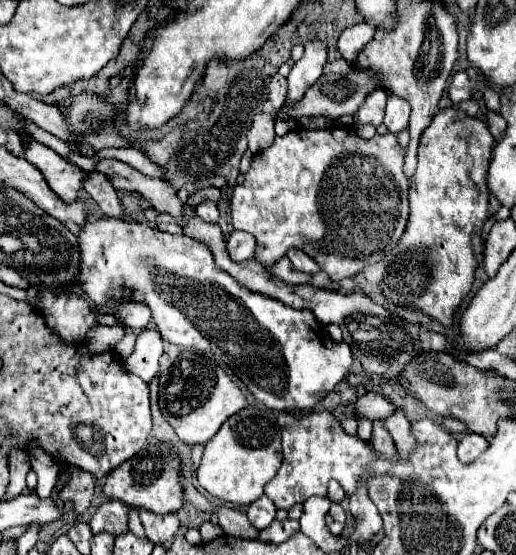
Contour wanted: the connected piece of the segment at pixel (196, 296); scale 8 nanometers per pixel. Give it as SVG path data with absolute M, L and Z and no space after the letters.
M99 219L95 223L87 223L79 231L79 245L81 275L77 277L77 283L91 301L103 303L105 297L117 297L123 301L147 303L165 341L185 349L193 347L209 351L213 355L225 353L225 365L245 383L251 395L269 409L283 413L289 411L295 415L309 413L351 373L353 357L349 345L331 341L325 325L319 325L311 311L291 309L273 297L245 289L231 275L219 271L213 265L211 251L195 239L159 231L149 223Z

